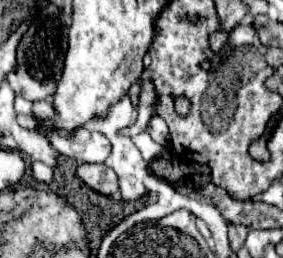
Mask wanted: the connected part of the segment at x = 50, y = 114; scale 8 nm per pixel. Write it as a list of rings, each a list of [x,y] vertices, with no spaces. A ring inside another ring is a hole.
[[[41,100],[41,102],[35,102],[33,104],[33,114],[39,118],[39,120],[53,120],[57,116],[55,112],[55,106],[51,100]]]

